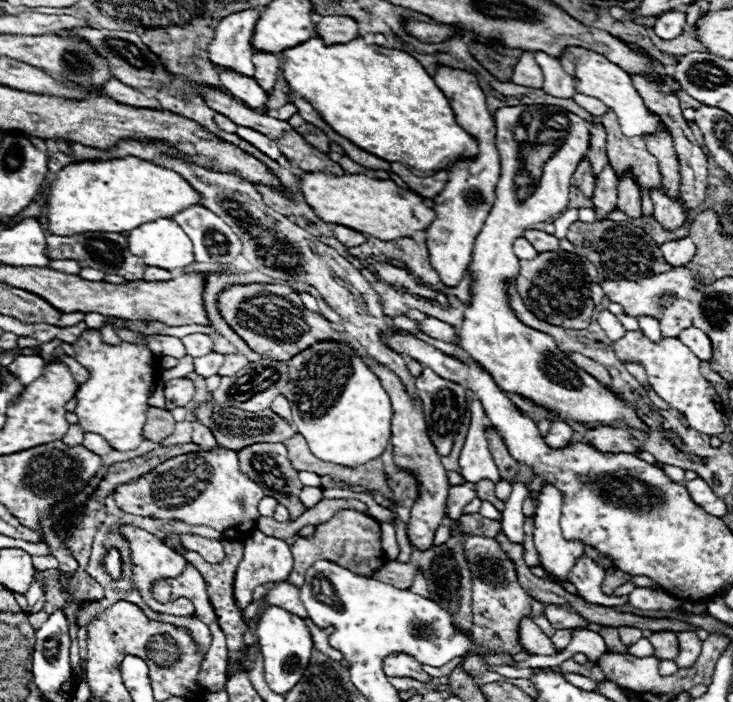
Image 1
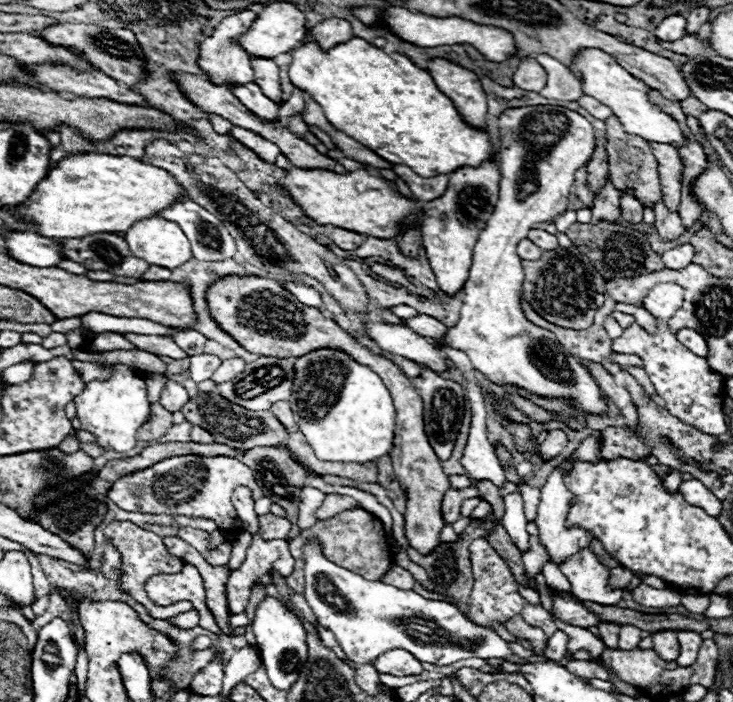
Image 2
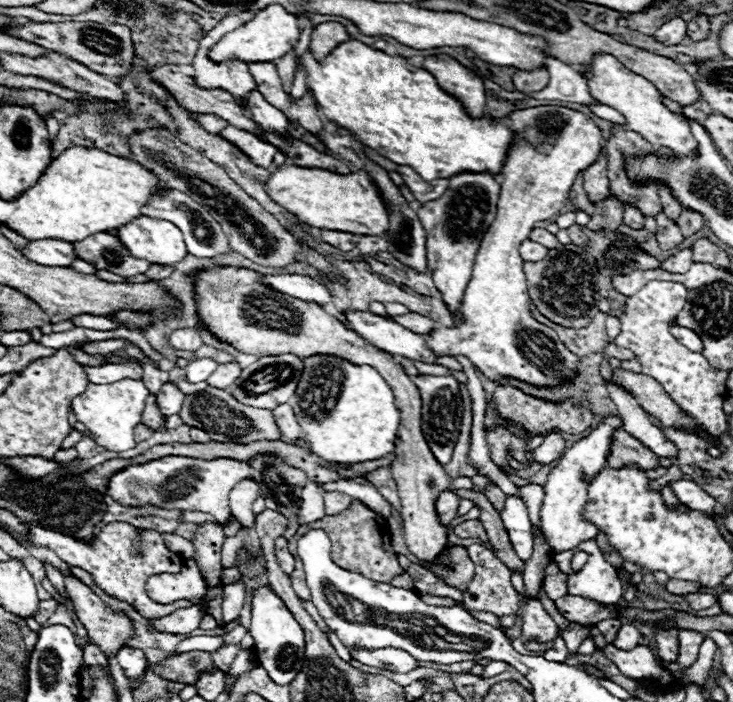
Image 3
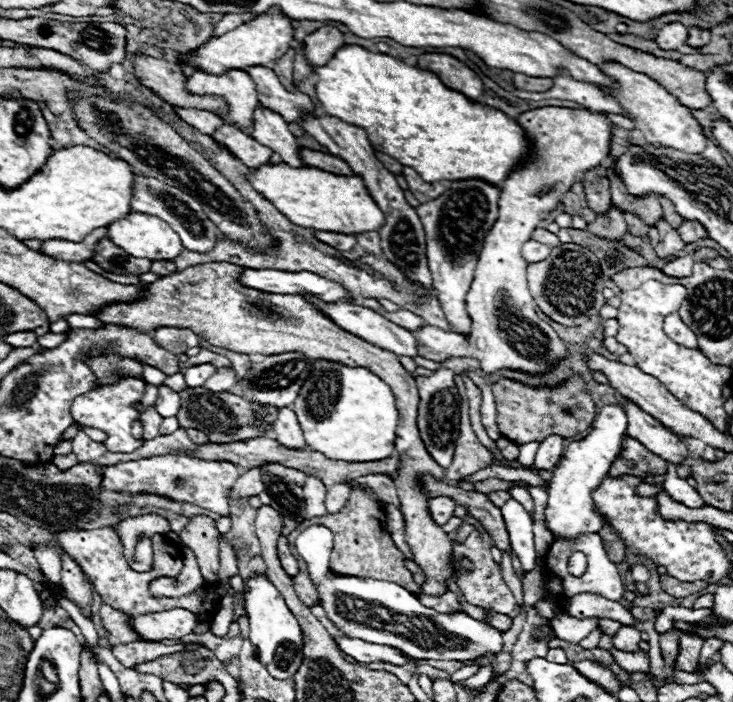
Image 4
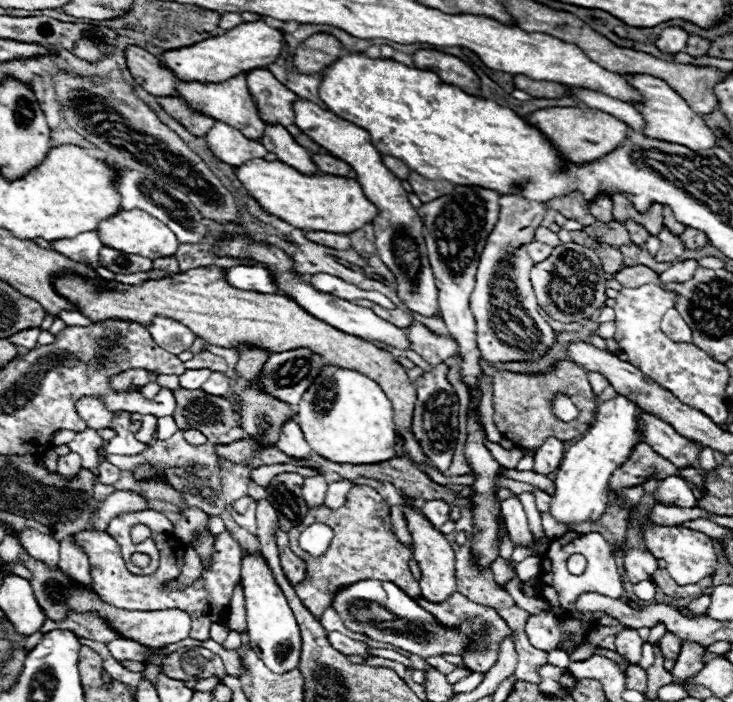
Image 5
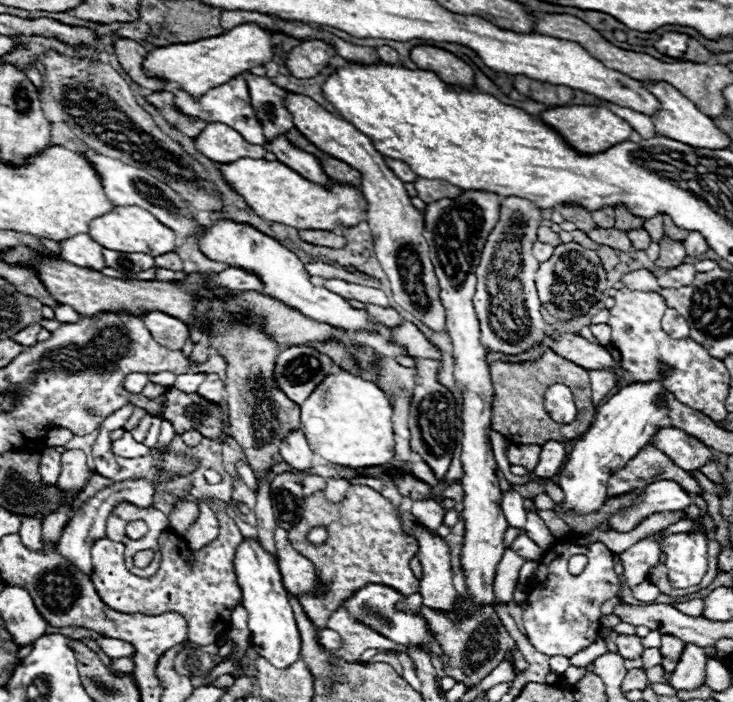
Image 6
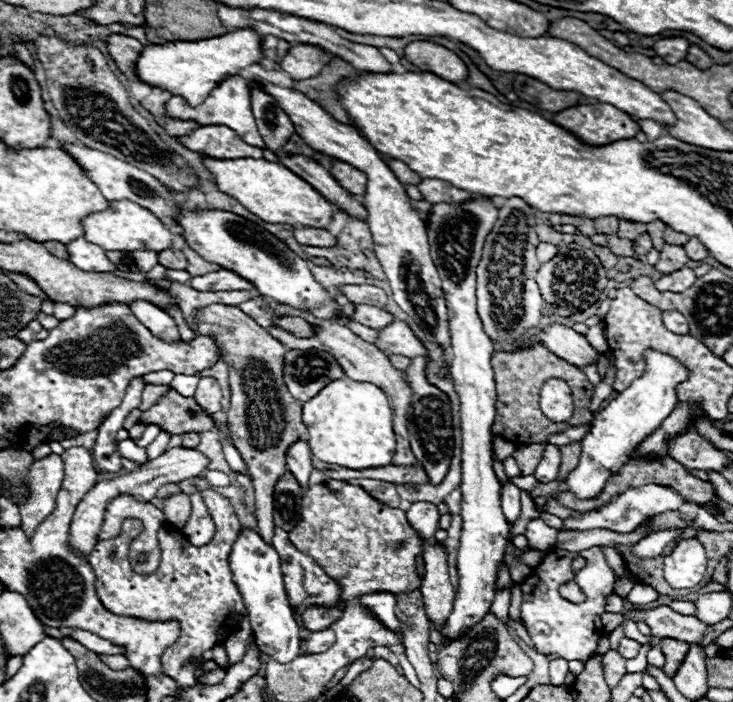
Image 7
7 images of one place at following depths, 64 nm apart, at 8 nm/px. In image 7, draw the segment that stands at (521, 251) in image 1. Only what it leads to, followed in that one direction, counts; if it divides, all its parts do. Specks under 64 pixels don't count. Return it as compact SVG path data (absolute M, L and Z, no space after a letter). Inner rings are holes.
M540 242L540 244L536 246L538 262L544 264L546 260L552 260L552 258L556 256L556 250L558 250L558 246L554 246L554 244L546 244L546 242Z

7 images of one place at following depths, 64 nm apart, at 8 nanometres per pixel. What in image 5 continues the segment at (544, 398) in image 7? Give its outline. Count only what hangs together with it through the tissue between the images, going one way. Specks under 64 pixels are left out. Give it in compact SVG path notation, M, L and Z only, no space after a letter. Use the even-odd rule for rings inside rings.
M558 396L556 400L554 400L554 412L556 412L556 416L560 418L560 420L572 420L572 418L576 418L576 406L570 402L570 398L566 398L566 396Z

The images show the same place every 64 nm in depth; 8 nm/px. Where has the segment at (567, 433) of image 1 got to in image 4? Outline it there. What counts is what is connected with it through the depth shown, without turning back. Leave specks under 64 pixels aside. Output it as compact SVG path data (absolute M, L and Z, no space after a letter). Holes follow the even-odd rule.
M554 434L554 436L548 436L546 440L540 442L540 448L536 452L536 458L534 458L534 466L538 470L544 470L544 468L554 468L560 460L564 452L564 444L562 444L562 436Z

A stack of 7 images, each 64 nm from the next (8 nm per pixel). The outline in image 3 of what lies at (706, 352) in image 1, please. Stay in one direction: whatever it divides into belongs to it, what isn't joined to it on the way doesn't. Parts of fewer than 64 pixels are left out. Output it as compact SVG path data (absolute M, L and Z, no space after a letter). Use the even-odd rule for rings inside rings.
M670 322L670 330L672 330L672 336L674 336L680 344L684 344L686 348L690 348L692 352L698 352L698 354L704 352L704 344L702 344L700 336L698 336L694 330L690 330L690 328L682 328L682 326L676 326L674 322Z

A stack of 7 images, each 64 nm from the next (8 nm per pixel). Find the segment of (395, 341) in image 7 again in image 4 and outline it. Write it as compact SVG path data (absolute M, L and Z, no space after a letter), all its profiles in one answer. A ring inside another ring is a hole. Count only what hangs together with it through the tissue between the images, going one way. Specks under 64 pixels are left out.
M544 106L522 112L516 122L530 138L532 156L504 180L498 200L498 220L486 234L474 270L474 280L466 294L466 312L472 320L470 332L456 334L436 326L424 326L414 332L424 358L438 362L456 356L474 358L486 374L494 374L504 368L526 374L542 374L568 354L560 336L536 316L536 304L526 280L528 262L522 258L520 248L532 238L538 222L548 218L548 214L560 206L560 198L570 190L574 180L608 158L612 144L612 122L590 110ZM548 186L552 186L552 190L544 194Z

